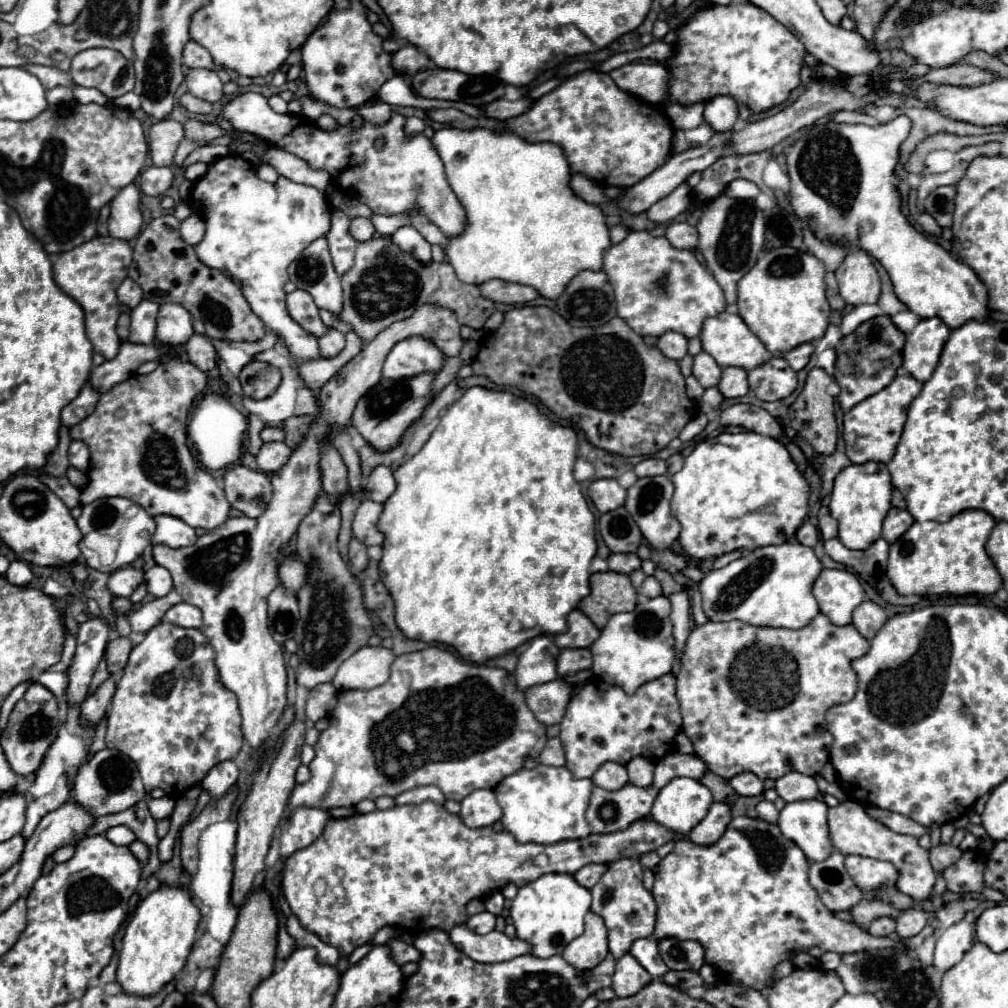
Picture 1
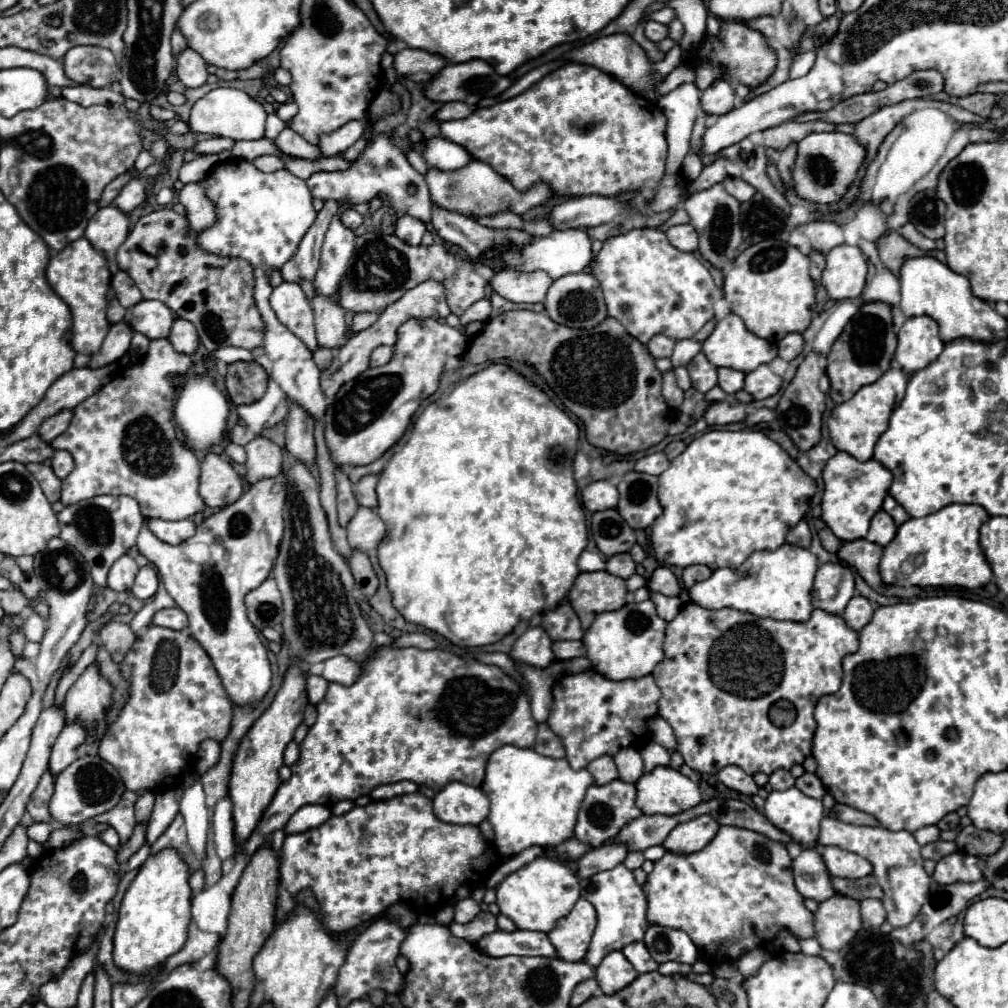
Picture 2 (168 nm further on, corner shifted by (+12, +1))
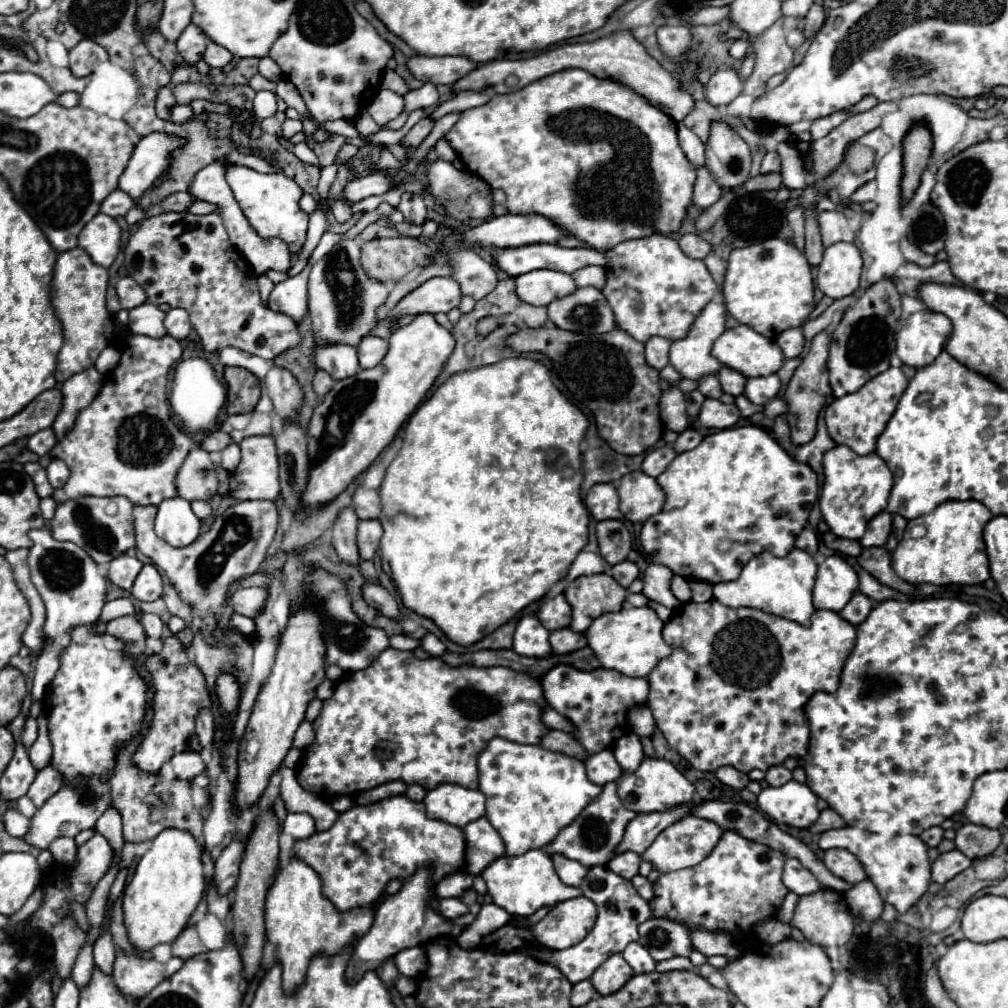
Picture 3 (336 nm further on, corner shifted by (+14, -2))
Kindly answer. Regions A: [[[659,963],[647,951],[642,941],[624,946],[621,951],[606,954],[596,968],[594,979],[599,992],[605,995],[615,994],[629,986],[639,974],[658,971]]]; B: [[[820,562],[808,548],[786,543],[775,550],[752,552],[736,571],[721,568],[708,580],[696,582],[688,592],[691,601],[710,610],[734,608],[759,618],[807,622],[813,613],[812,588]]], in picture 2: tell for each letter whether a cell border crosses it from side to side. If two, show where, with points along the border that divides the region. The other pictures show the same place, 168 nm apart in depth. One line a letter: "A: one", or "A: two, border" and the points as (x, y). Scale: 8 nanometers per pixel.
A: two, border (620, 951), (629, 962), (639, 973)
B: one

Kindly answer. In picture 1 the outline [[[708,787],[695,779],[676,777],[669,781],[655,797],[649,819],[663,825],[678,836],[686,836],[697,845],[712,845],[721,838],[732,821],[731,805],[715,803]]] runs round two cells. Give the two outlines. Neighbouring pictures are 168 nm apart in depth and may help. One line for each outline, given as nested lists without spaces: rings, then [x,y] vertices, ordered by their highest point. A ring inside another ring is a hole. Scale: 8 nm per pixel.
[[[676,777],[655,797],[649,819],[678,836],[687,836],[714,803],[712,792],[695,779]]]
[[[728,802],[713,803],[703,821],[691,829],[686,837],[697,845],[712,845],[721,838],[732,821],[731,805]]]

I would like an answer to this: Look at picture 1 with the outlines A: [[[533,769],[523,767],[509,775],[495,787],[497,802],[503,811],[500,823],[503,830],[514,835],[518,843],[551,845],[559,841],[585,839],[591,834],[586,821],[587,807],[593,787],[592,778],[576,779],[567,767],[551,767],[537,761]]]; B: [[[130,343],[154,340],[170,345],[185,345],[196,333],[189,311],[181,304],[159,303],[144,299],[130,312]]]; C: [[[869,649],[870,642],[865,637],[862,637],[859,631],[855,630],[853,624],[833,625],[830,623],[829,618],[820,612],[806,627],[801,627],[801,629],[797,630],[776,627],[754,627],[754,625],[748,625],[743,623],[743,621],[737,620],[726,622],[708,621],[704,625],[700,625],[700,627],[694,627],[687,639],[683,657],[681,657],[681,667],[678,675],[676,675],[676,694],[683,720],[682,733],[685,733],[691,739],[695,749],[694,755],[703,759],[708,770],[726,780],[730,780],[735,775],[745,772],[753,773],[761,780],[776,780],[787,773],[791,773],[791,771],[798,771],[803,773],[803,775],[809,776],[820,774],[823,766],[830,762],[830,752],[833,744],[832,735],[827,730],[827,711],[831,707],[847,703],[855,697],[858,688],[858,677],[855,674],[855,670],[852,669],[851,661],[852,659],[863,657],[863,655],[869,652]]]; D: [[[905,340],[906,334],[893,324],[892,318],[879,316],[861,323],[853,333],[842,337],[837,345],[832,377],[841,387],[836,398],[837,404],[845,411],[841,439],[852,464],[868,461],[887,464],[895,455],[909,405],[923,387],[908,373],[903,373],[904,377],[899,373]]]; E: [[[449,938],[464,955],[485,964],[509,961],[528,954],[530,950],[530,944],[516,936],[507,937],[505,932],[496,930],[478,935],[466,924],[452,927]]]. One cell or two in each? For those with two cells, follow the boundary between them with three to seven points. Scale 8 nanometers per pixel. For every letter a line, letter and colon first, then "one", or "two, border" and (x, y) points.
A: one
B: two, border (160, 306), (155, 319), (156, 339)
C: one
D: two, border (898, 373), (889, 384), (857, 402), (845, 412)
E: one

